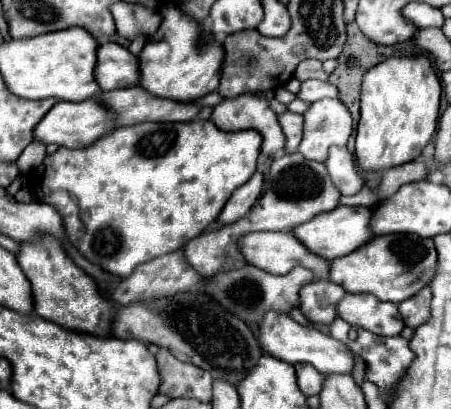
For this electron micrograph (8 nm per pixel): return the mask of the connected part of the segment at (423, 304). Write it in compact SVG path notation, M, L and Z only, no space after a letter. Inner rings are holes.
M426 286L414 298L398 304L404 324L410 328L422 326L430 318L430 300L432 300L432 290L430 286Z

